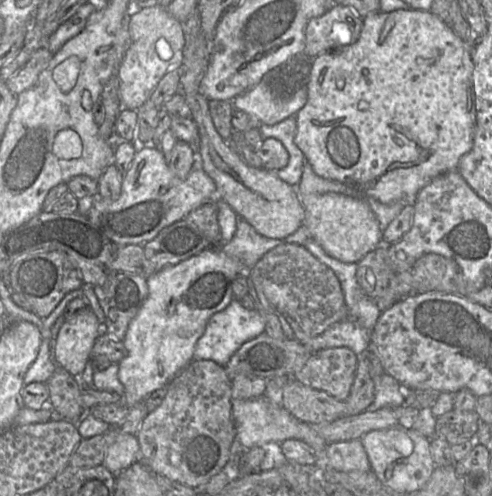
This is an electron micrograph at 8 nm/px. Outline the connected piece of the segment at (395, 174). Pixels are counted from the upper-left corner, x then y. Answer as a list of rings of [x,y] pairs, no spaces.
[[[400,9],[392,12],[370,13],[363,17],[361,34],[353,44],[335,47],[330,52],[325,52],[312,59],[306,83],[307,102],[295,116],[297,132],[294,142],[303,152],[306,163],[318,176],[354,186],[359,190],[358,195],[349,196],[362,197],[367,200],[374,199],[384,204],[396,202],[413,204],[422,188],[436,177],[457,169],[460,159],[473,147],[476,125],[473,70],[471,47],[453,31],[451,26],[430,11]]]

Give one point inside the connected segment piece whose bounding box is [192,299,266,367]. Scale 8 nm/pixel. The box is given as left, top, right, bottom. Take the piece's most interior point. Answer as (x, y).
(228, 329)

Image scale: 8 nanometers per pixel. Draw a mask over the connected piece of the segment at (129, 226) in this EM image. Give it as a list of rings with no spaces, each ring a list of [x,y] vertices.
[[[158,146],[143,147],[136,151],[128,171],[124,174],[120,196],[116,200],[107,200],[99,193],[82,197],[78,199],[77,213],[97,225],[114,243],[138,245],[152,240],[165,227],[184,220],[185,216],[193,209],[214,199],[218,200],[215,182],[203,169],[191,169],[189,174],[181,179],[171,171]]]

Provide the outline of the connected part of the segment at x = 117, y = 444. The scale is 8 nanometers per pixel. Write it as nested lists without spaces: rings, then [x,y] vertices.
[[[120,433],[108,447],[102,464],[112,475],[117,476],[140,460],[140,445],[136,435]]]

